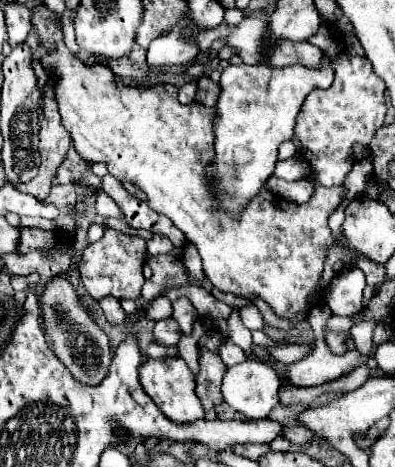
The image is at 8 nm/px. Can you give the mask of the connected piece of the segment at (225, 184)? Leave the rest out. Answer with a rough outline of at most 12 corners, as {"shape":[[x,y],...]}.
{"shape":[[322,71],[222,73],[206,185],[238,217],[274,173],[306,95],[332,85]]}

